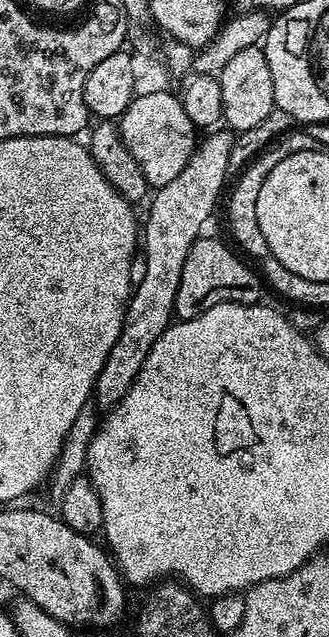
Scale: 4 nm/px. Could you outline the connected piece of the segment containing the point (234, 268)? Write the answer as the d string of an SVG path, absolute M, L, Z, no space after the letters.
M207 237L198 238L193 248L189 248L189 256L185 256L185 266L181 268L181 282L177 284L175 297L176 319L196 318L201 312L226 302L240 302L246 306L253 306L260 301L260 275L256 271L255 275L246 266L248 263L230 245L227 247L225 243Z

